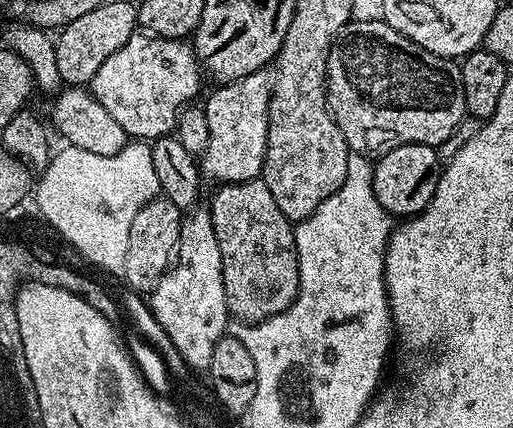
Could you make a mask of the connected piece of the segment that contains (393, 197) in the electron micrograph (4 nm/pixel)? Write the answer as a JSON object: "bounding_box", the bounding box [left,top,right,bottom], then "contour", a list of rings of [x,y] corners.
{"bounding_box":[373,144,441,218],"contour":[[[402,144],[382,153],[373,164],[373,194],[386,212],[395,218],[410,218],[422,212],[437,190],[441,161],[429,144]]]}

